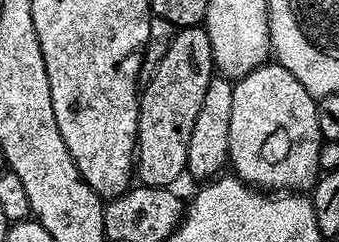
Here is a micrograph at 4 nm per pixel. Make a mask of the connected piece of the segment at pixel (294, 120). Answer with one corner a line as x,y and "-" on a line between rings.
266,63
253,69
234,84
231,95
231,131
229,132
229,165
232,172
247,185
262,191
309,191
319,178
319,151
323,138
319,131
317,101
307,87
287,71
287,67

